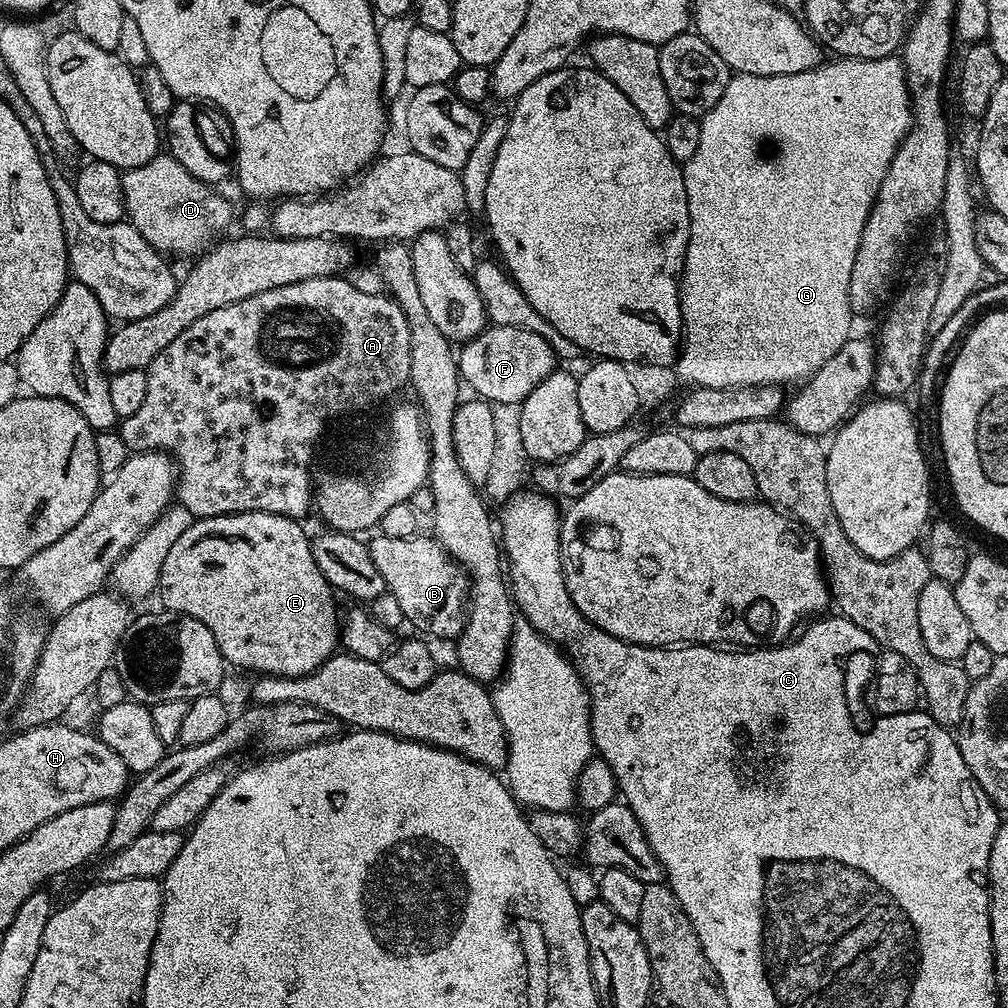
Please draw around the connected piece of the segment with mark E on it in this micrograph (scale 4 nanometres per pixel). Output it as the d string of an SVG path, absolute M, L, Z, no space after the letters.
M235 512L232 516L206 516L197 519L184 531L182 538L174 542L170 554L166 554L166 562L162 564L158 593L165 609L169 612L179 612L181 616L189 616L202 622L214 634L214 642L218 642L220 652L229 665L237 664L240 668L249 668L252 674L265 676L305 676L322 662L337 655L342 644L342 616L336 613L336 596L325 569L320 569L317 553L312 550L312 540L304 533L304 528L299 519L291 516L279 516L269 512Z

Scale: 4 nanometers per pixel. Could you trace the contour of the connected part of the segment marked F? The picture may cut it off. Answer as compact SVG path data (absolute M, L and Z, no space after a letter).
M492 324L469 340L458 352L460 379L473 388L479 399L492 406L519 406L550 373L557 371L558 359L546 340L528 330Z

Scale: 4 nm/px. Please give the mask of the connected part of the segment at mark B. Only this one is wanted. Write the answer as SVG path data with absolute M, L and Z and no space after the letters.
M421 534L412 536L403 545L404 561L396 560L401 541L379 538L370 544L370 555L384 575L384 583L402 602L402 610L409 617L428 620L428 628L436 636L455 641L464 631L466 601L470 596L470 576L435 539Z

